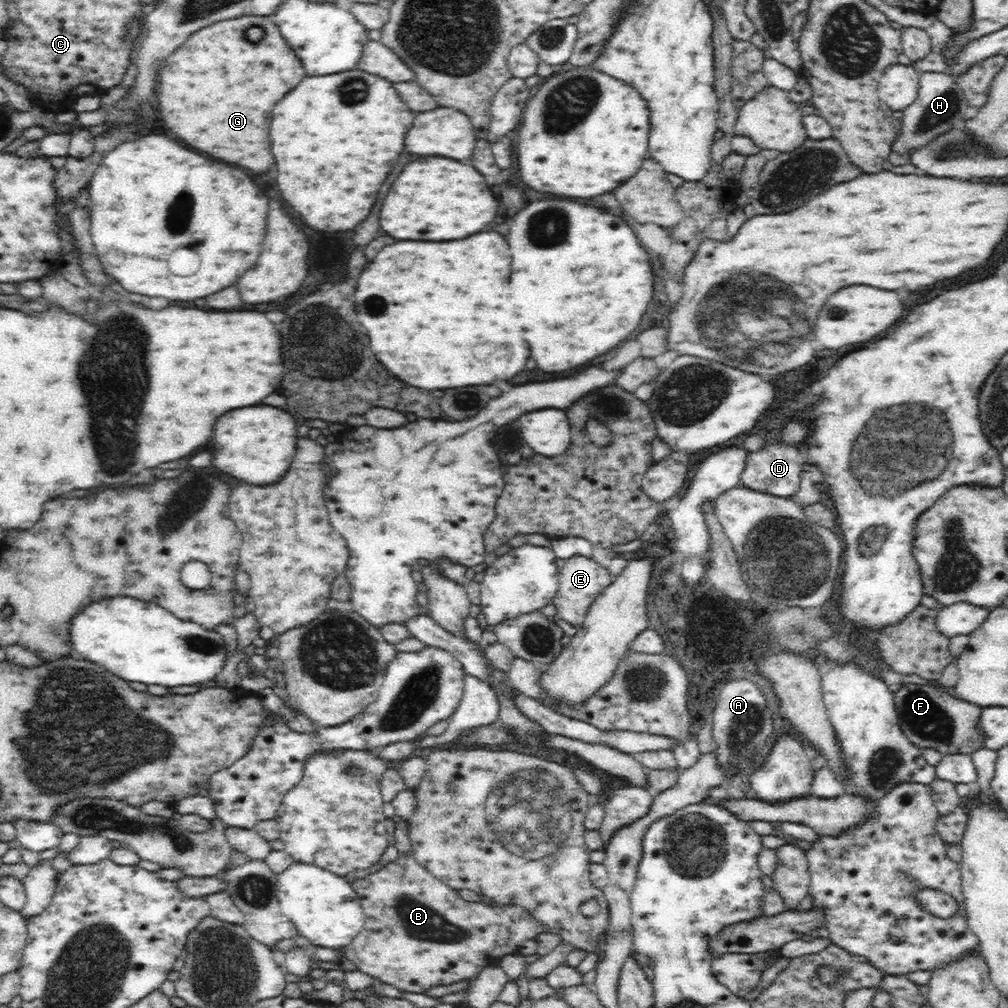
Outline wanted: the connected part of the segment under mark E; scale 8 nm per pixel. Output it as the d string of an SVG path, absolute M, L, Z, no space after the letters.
M578 555L566 559L564 566L559 569L559 589L552 600L552 604L556 607L557 617L579 627L584 623L594 599L602 590L610 586L610 578L608 569L594 561L592 557Z

